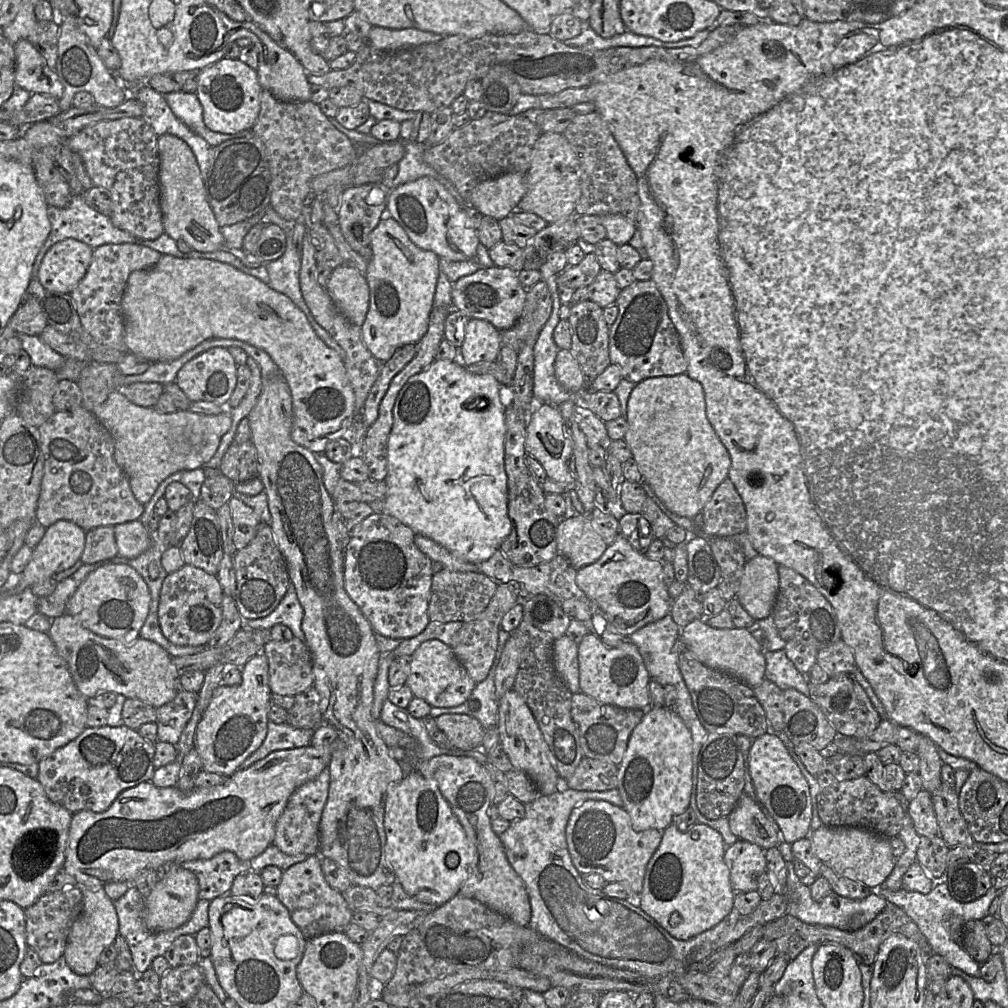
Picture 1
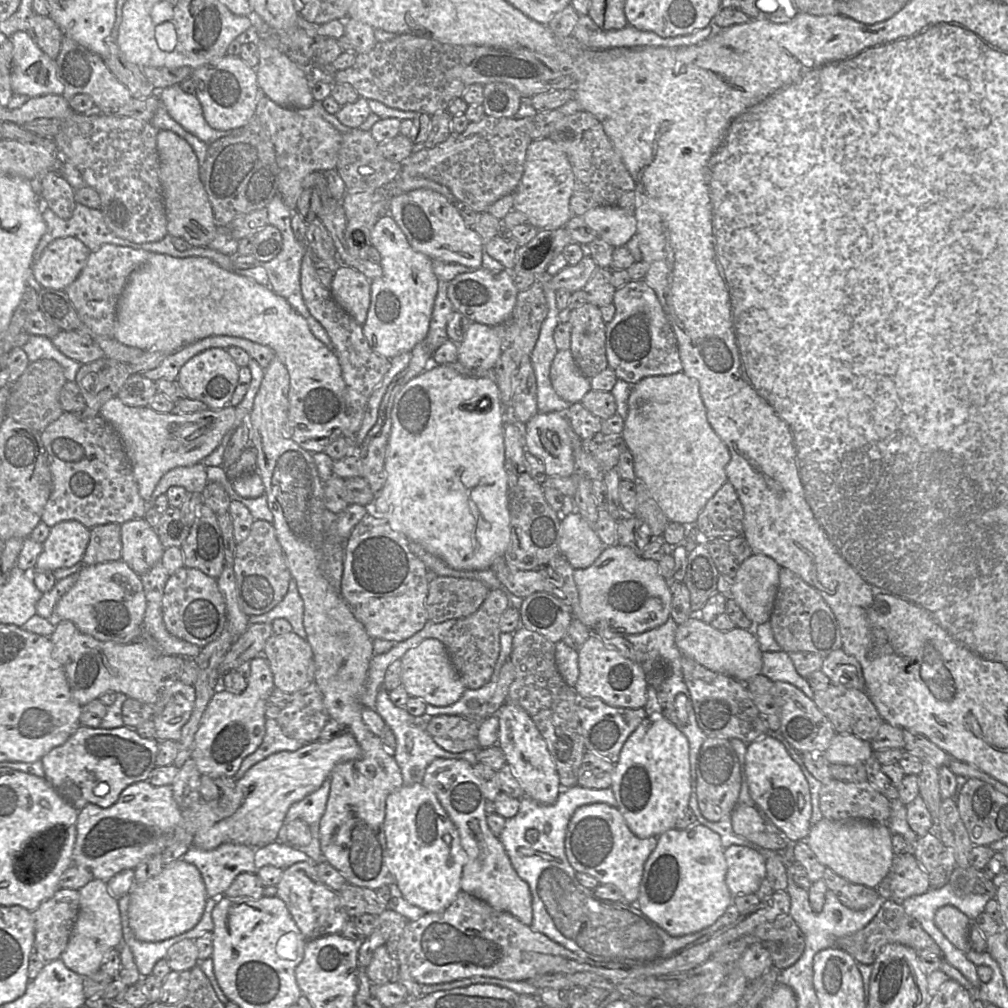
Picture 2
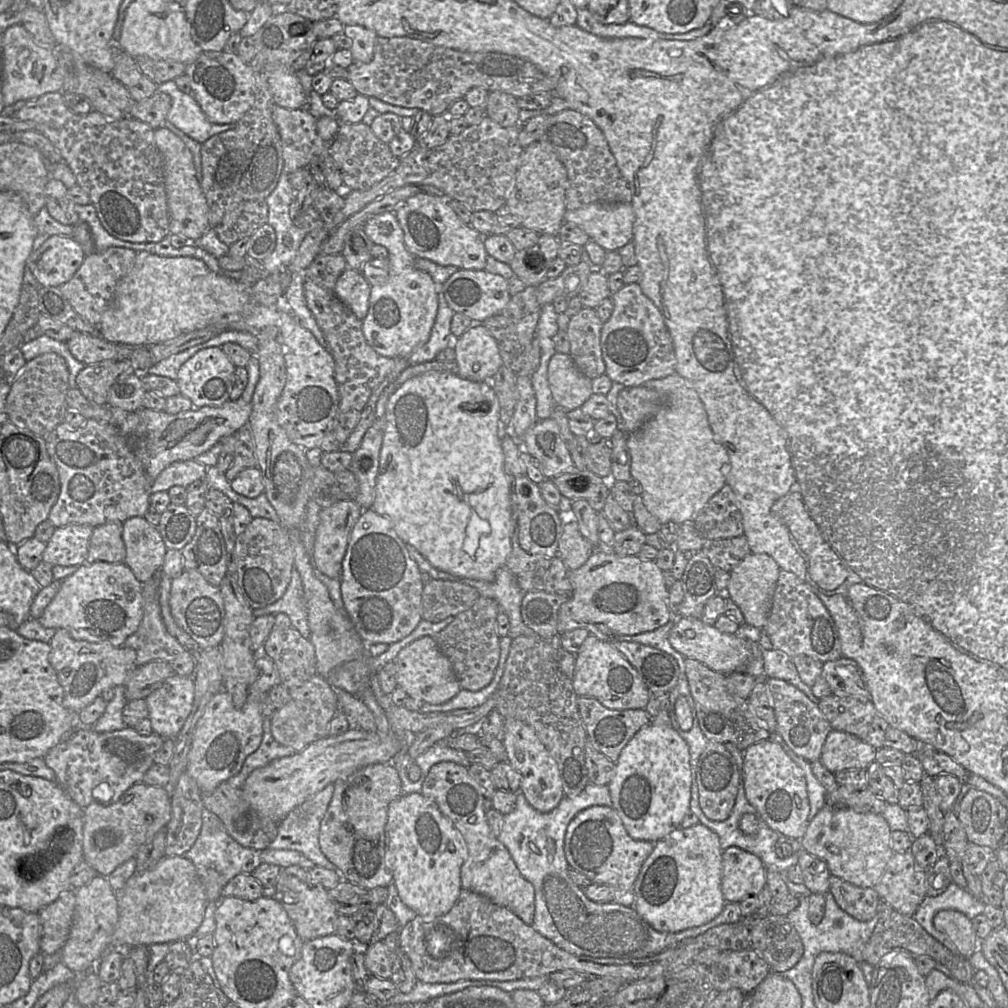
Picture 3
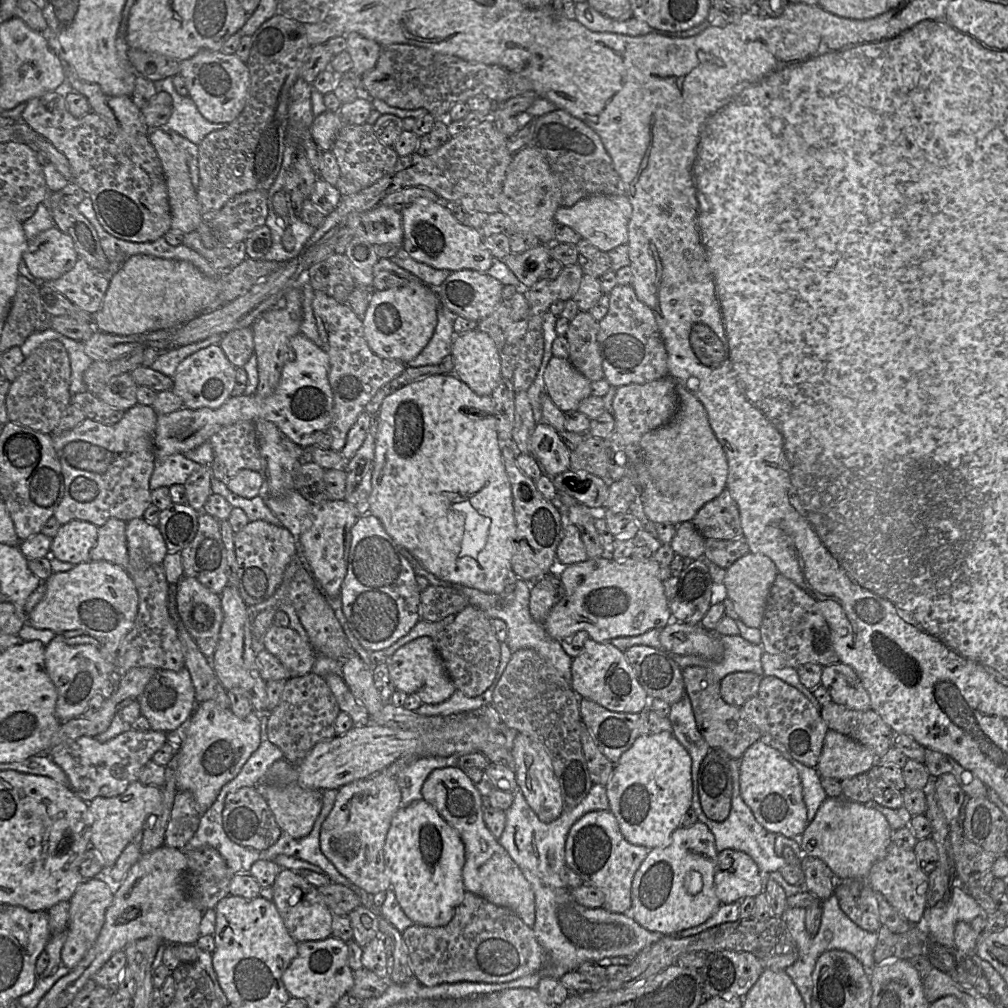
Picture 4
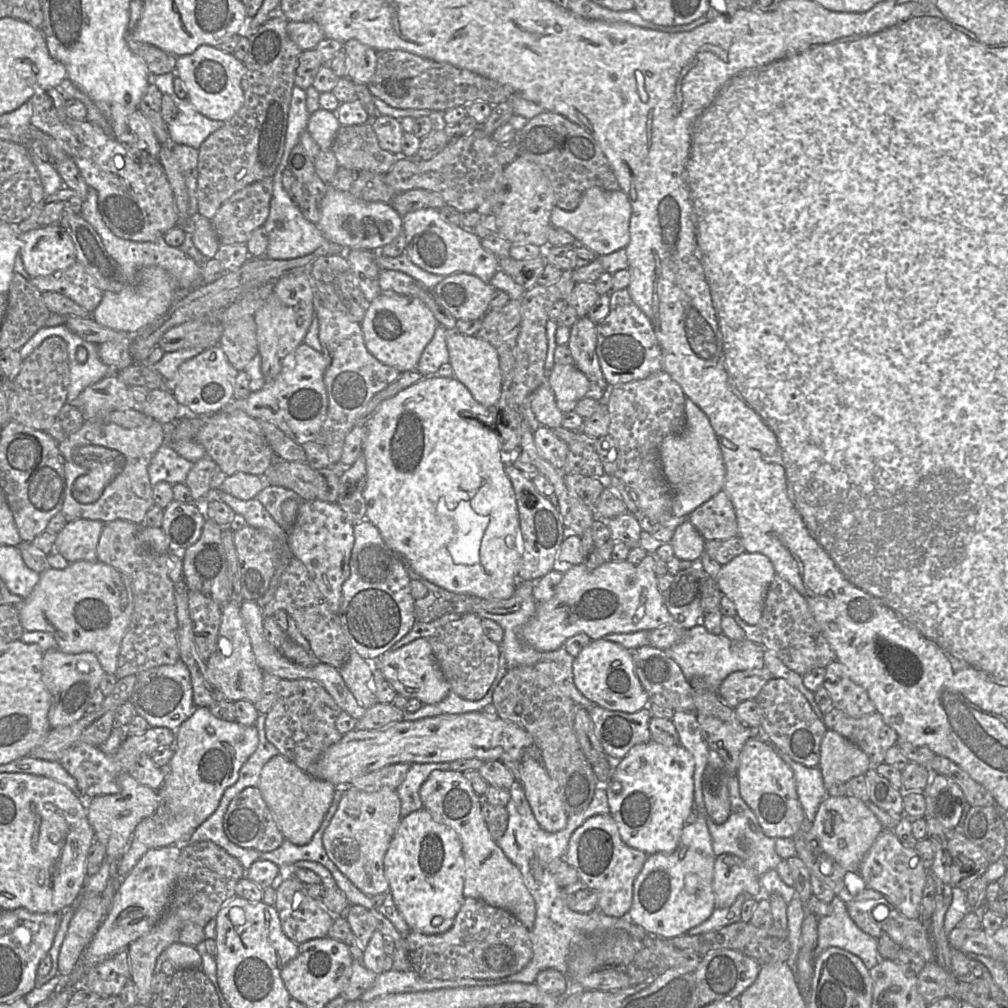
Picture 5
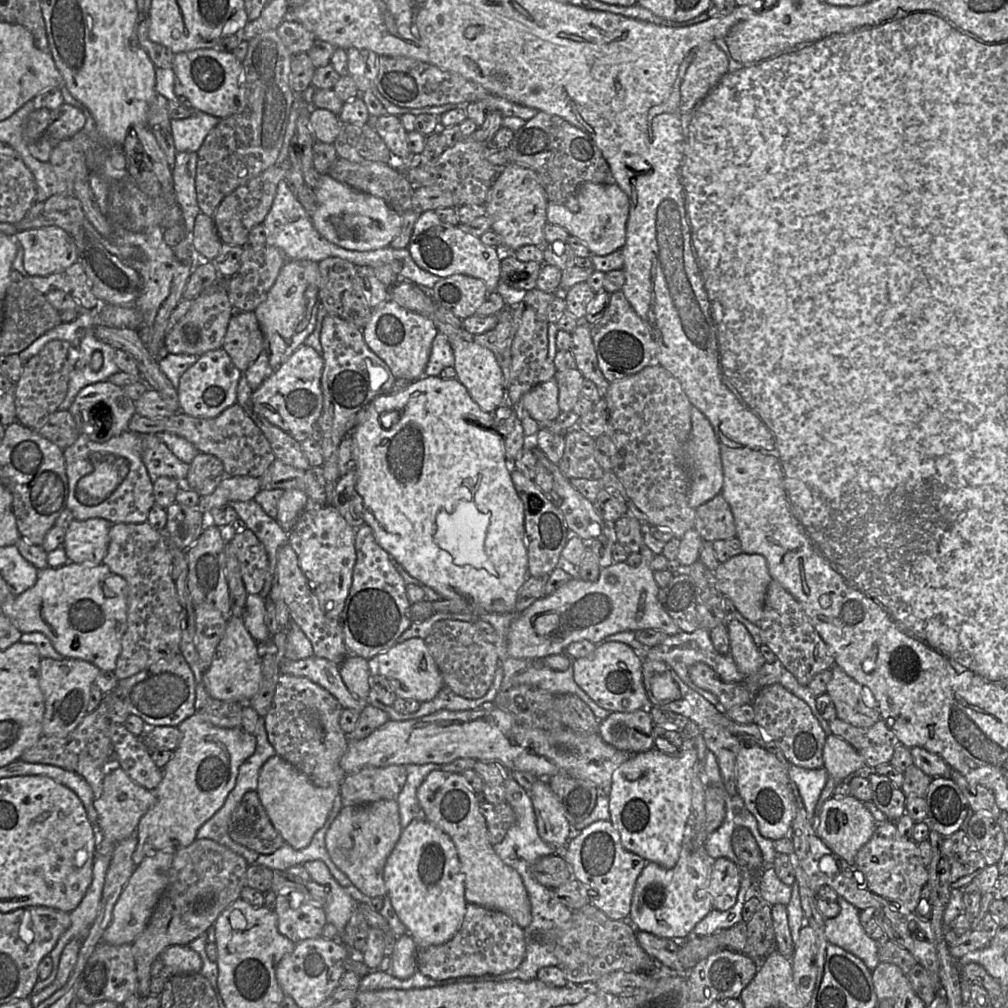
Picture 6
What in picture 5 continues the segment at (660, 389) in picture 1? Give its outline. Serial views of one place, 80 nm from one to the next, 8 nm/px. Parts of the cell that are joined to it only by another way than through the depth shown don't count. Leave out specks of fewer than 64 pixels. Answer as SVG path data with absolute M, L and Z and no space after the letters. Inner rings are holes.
M686 398L683 429L662 440L659 459L663 475L673 493L672 510L678 517L689 517L699 506L724 490L726 467L716 434L709 418L690 398Z

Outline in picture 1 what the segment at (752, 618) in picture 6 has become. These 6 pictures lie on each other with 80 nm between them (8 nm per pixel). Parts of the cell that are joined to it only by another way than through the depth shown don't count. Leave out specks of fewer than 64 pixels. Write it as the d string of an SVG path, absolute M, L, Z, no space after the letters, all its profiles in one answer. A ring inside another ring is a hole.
M759 554L746 562L736 598L755 620L760 620L772 614L778 590L778 564Z

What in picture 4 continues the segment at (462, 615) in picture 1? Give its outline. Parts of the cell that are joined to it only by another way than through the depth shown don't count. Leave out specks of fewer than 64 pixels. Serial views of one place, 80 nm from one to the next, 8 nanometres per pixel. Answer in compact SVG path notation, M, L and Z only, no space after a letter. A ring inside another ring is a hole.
M430 584L420 594L420 619L430 622L440 621L448 615L456 615L467 605L468 598L454 587Z

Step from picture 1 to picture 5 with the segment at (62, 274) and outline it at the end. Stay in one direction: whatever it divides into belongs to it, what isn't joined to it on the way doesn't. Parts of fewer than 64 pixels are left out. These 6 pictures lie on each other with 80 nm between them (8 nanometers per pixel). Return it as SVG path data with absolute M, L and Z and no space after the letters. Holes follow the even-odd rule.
M59 224L19 233L19 238L23 264L32 277L52 275L77 261L74 243Z

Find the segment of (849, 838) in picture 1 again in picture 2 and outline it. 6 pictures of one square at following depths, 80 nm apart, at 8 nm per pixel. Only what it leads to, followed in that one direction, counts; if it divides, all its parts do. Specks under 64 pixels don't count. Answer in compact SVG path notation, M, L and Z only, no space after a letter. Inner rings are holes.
M822 818L811 825L809 834L805 839L810 849L816 855L818 861L826 868L844 879L869 888L877 888L881 881L888 875L894 860L891 844L892 833L887 826L869 822L866 820L829 820Z

